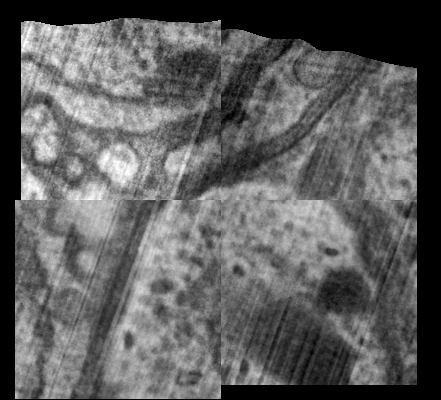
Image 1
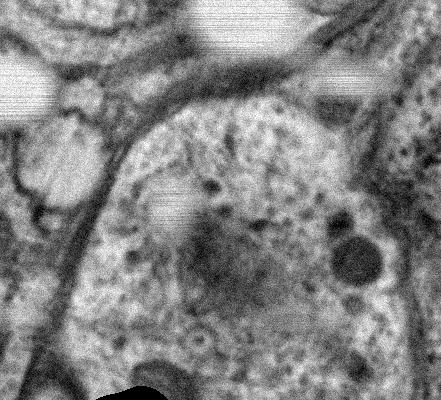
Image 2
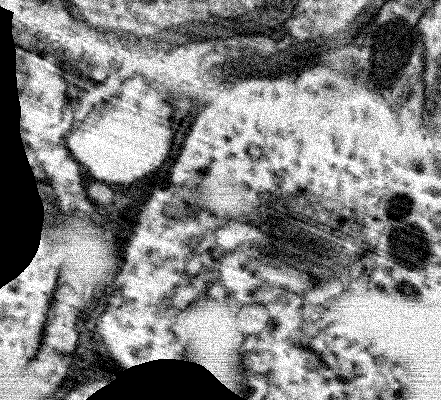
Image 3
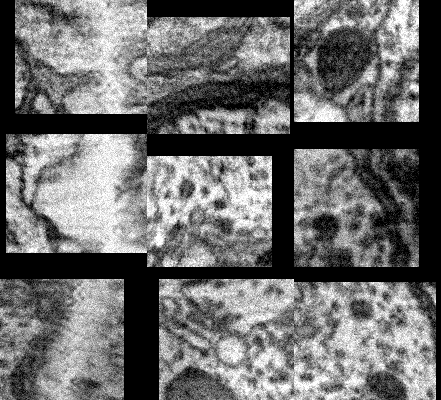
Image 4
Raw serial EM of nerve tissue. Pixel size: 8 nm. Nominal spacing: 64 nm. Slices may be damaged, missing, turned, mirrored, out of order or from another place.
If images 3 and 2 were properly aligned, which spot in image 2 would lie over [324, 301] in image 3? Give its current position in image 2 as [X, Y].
[270, 321]

